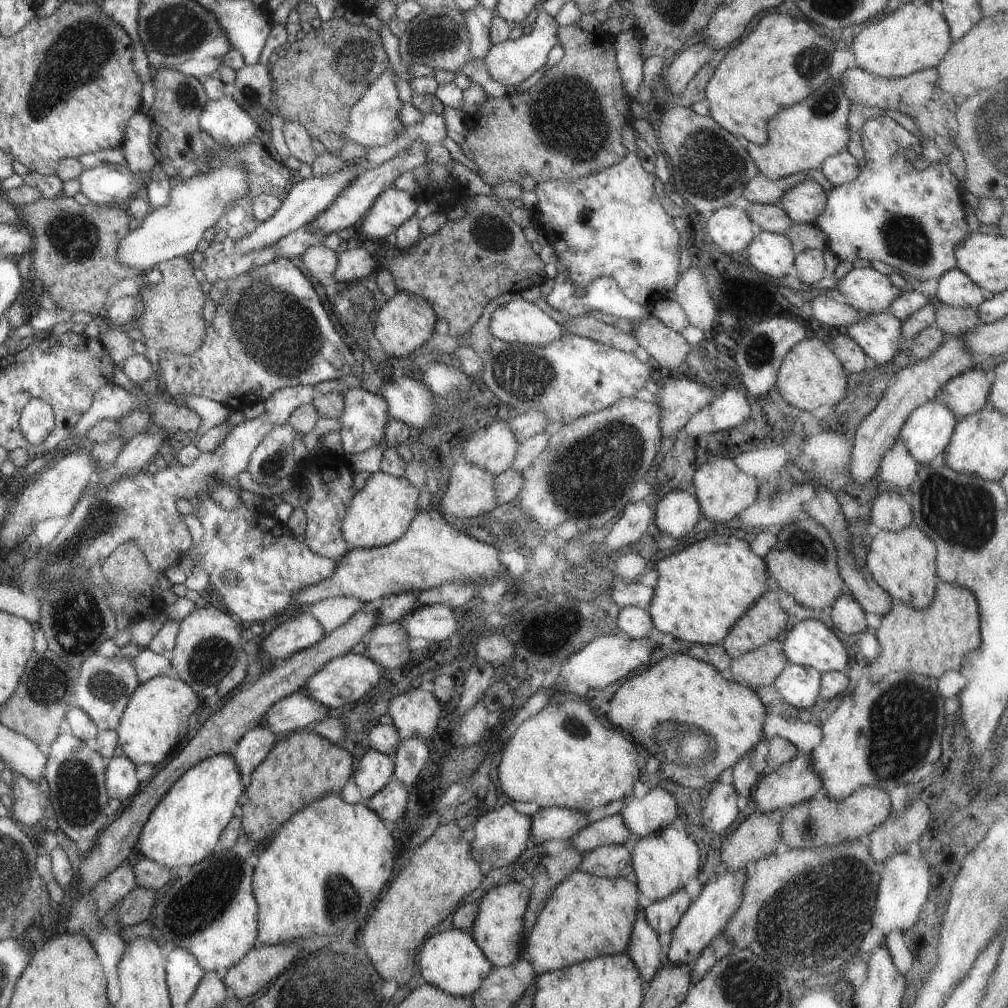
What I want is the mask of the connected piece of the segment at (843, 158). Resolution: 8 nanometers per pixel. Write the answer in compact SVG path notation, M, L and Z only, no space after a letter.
M843 149L822 160L818 169L832 189L851 182L859 174L859 165L860 162Z

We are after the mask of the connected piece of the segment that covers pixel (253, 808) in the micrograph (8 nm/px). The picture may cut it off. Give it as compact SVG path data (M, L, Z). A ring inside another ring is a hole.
M310 728L292 731L280 736L267 753L267 756L258 764L249 775L248 786L244 788L241 799L241 832L251 838L251 842L257 842L265 836L271 836L288 818L300 811L317 798L329 793L339 793L345 786L354 771L351 754L342 749L336 743L332 743L319 735L311 732Z

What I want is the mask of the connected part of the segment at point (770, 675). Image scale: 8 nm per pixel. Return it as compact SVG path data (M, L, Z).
M776 638L736 659L730 659L730 680L742 685L771 685L789 664L782 651L781 641Z

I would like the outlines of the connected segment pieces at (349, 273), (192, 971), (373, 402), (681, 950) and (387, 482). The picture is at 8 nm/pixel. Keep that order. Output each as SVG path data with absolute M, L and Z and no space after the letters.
M351 245L337 257L331 280L349 282L363 279L372 274L374 263L371 256L362 246Z
M171 947L164 962L164 979L171 1004L186 1004L204 974L191 953Z
M352 385L341 392L345 410L338 417L342 450L351 455L379 445L390 419L383 397L362 388L354 390Z
M727 871L722 876L703 881L704 885L699 897L695 898L695 901L691 901L689 908L670 932L671 940L667 952L665 952L667 964L689 965L694 960L693 968L690 970L690 986L700 981L713 964L721 960L733 947L722 932L727 921L739 908L746 871Z
M381 471L371 473L363 488L349 501L340 522L341 534L348 548L378 547L403 536L409 522L418 513L415 500L419 491L403 476L394 477Z

